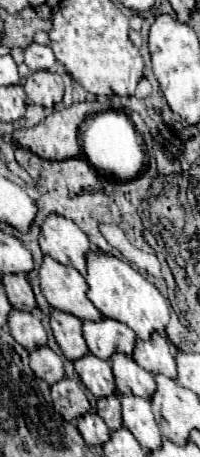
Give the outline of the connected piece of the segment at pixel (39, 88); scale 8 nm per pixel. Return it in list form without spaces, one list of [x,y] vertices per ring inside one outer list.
[[[49,69],[33,71],[23,87],[31,103],[43,105],[47,109],[55,107],[63,99],[63,79],[59,73]]]

